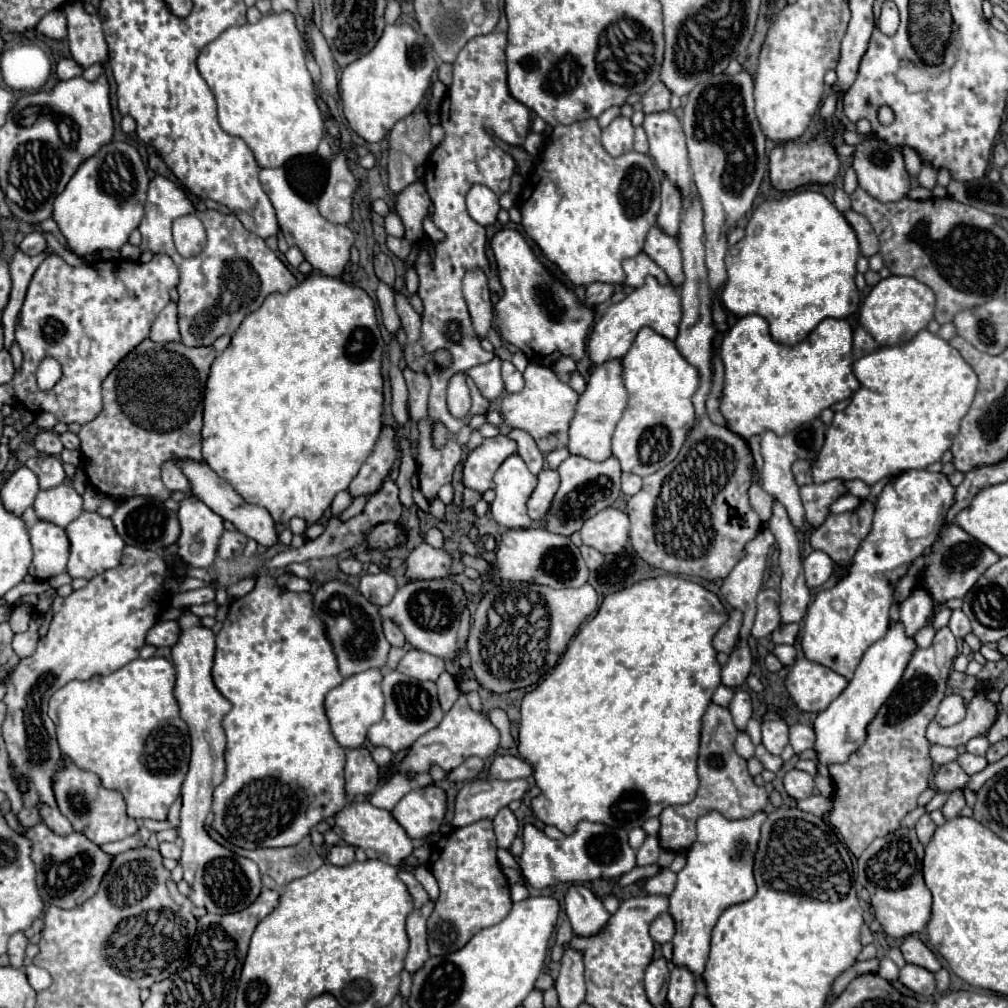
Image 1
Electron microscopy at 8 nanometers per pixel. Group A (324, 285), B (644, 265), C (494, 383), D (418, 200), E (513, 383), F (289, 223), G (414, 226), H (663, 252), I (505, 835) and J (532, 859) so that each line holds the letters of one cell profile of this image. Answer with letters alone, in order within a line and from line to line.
A
B
C
D G
E
F
H
I
J

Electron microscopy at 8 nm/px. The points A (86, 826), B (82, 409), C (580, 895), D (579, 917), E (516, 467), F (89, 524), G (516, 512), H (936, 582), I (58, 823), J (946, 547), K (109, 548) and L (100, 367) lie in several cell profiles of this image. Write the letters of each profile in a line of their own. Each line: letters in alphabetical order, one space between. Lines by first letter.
A
B L
C D
E G
F K
H J
I

